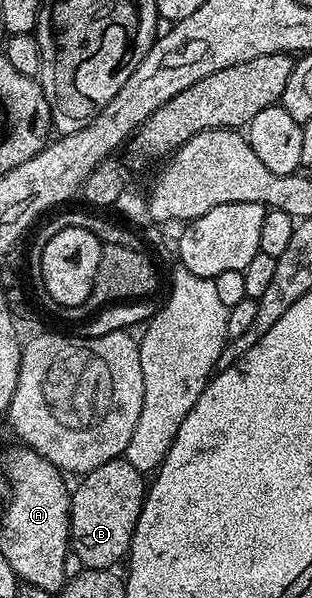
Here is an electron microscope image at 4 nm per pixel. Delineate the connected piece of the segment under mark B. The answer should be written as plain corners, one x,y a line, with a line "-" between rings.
124,458
104,462
104,466
96,466
96,470
85,473
78,485
73,485
70,493
70,548
78,555
82,568
115,567
117,560
125,561
130,551
132,534
136,530
136,522
140,518
140,510
146,501
147,481
143,473
136,470

